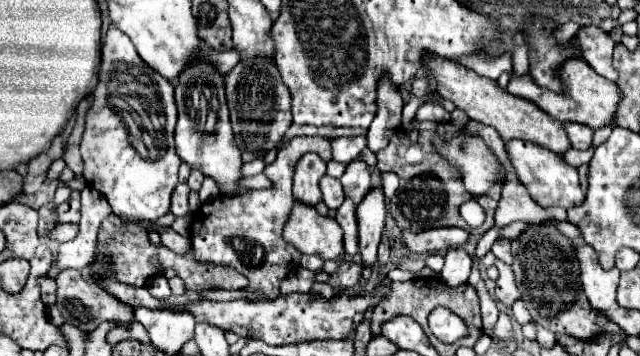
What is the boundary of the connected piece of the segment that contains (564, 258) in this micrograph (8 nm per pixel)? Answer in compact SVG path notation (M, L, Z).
M556 222L532 224L522 234L512 240L512 270L516 276L516 286L526 302L532 318L544 328L556 334L578 336L580 340L590 340L598 332L620 332L620 326L602 312L594 310L586 300L580 282L580 262L576 258L574 246L566 234L562 234Z

